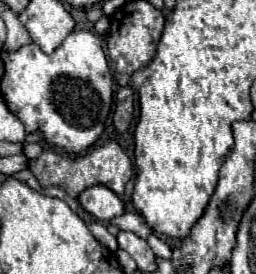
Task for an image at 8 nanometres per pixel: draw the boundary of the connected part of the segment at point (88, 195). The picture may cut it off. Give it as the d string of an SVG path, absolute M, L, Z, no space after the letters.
M101 184L83 190L79 196L79 204L85 210L89 210L89 214L93 214L97 220L105 220L105 222L125 212L121 198L113 190Z

